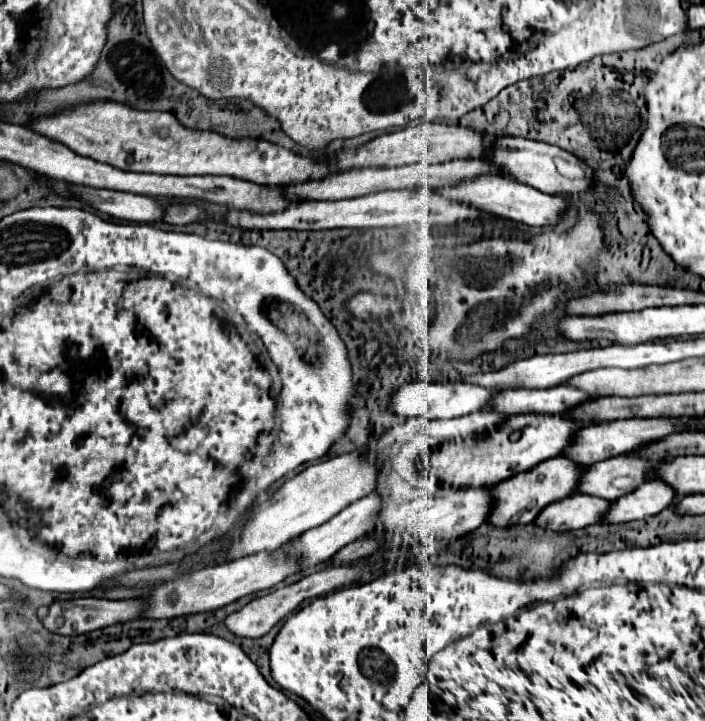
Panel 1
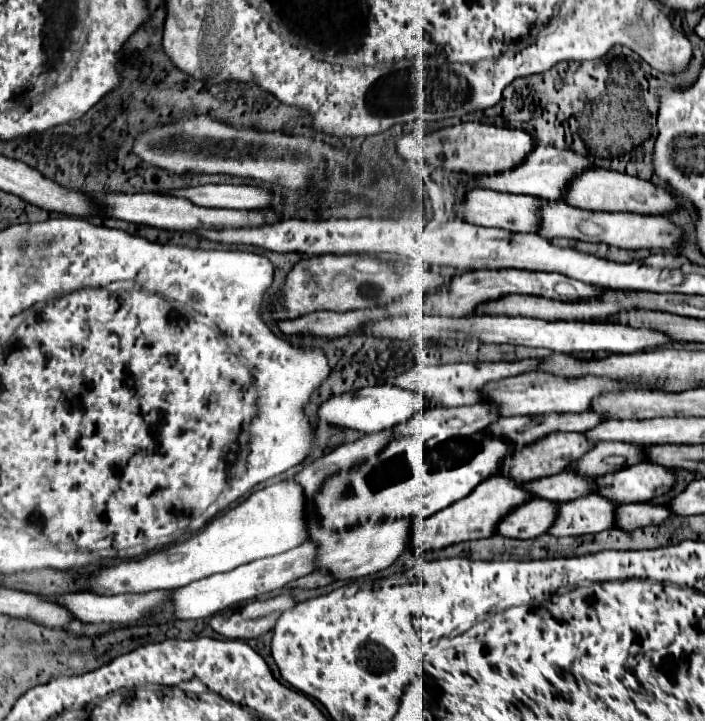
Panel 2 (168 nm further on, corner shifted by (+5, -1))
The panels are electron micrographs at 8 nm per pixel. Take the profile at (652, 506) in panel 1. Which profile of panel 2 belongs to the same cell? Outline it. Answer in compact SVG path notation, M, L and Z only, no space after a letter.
M590 493L586 497L578 497L574 501L558 503L556 521L548 529L554 537L578 537L588 533L600 533L614 525L616 505L610 501Z

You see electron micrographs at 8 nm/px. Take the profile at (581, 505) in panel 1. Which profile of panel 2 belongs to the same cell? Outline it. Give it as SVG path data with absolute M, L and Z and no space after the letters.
M530 499L514 507L510 515L504 515L498 521L496 533L510 539L534 539L544 535L550 523L554 523L554 507L556 503L546 499Z

